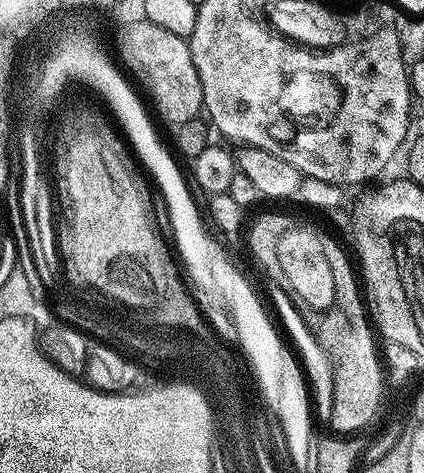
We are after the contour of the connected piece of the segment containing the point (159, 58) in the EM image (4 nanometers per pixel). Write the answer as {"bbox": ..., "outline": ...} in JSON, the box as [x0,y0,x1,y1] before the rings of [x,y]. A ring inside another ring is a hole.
{"bbox":[118,19,204,126],"outline":[[[145,19],[119,29],[118,36],[119,63],[136,80],[140,79],[139,87],[148,91],[147,99],[156,103],[155,115],[160,115],[166,123],[172,124],[171,126],[179,126],[197,119],[204,106],[204,94],[187,39],[178,34],[170,34],[170,30],[162,30],[162,26],[154,26]]]}

